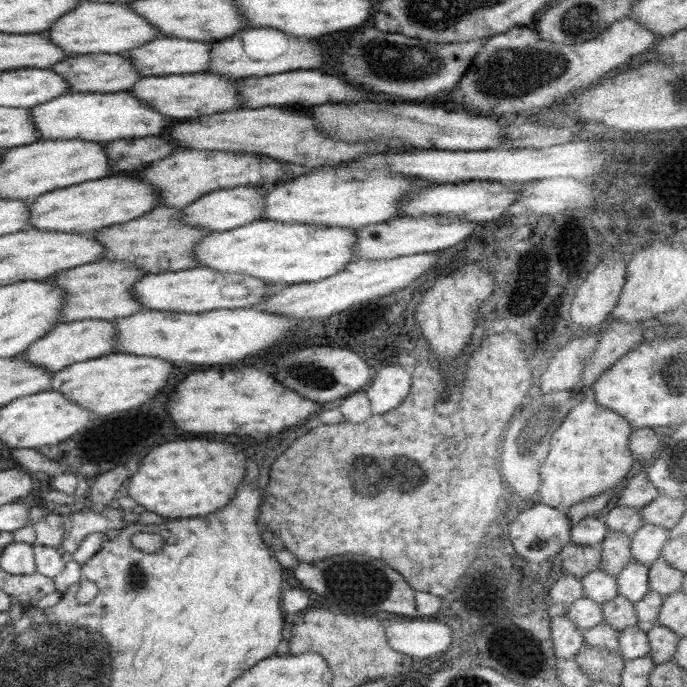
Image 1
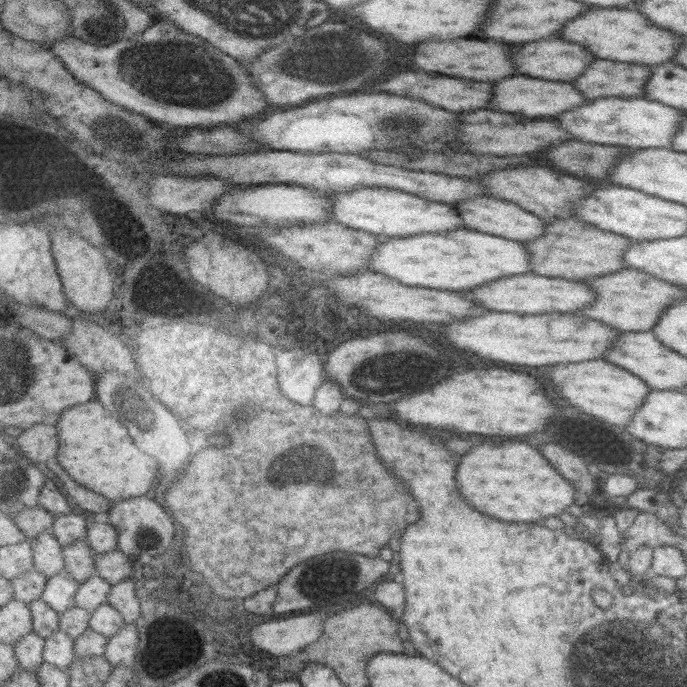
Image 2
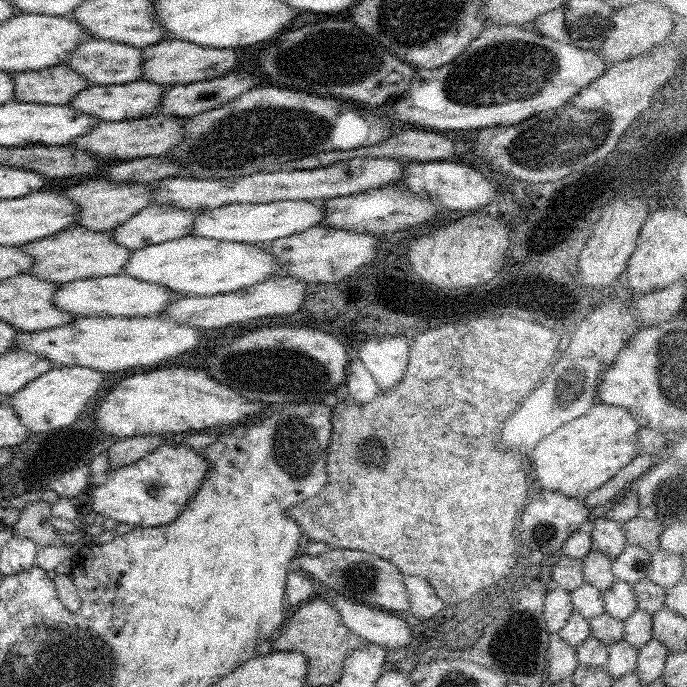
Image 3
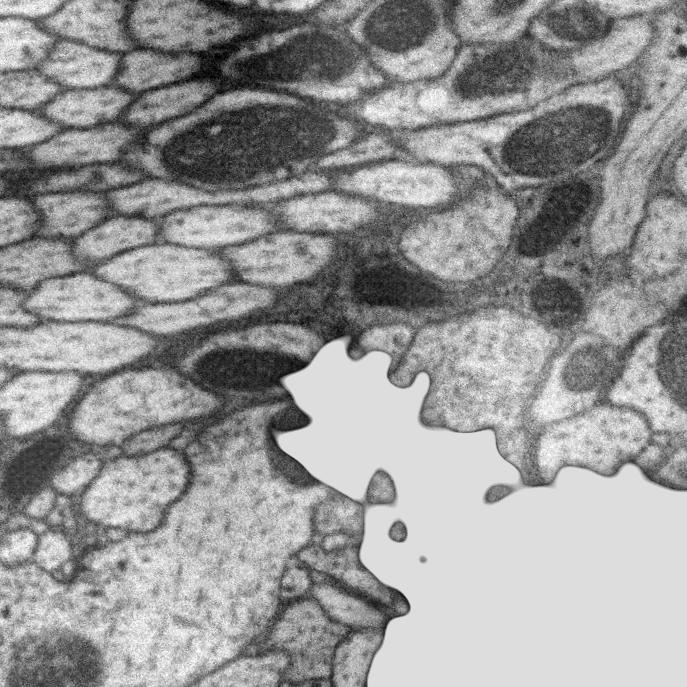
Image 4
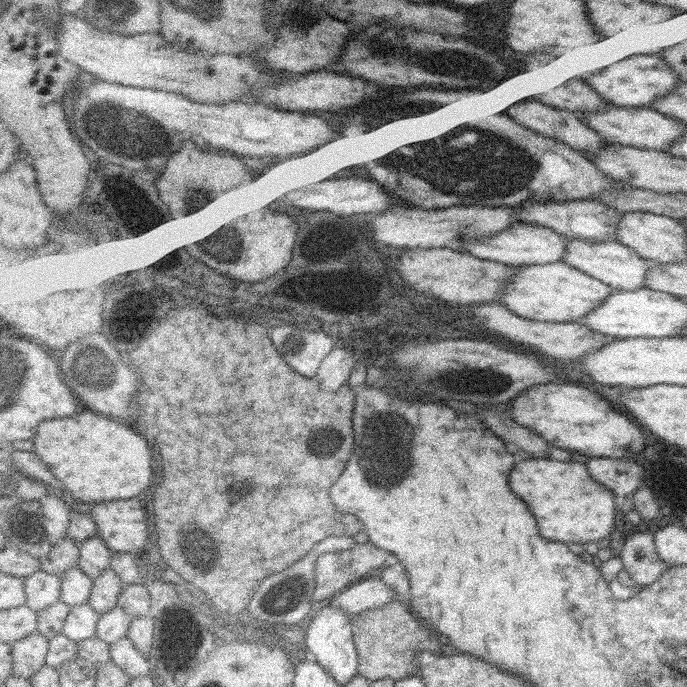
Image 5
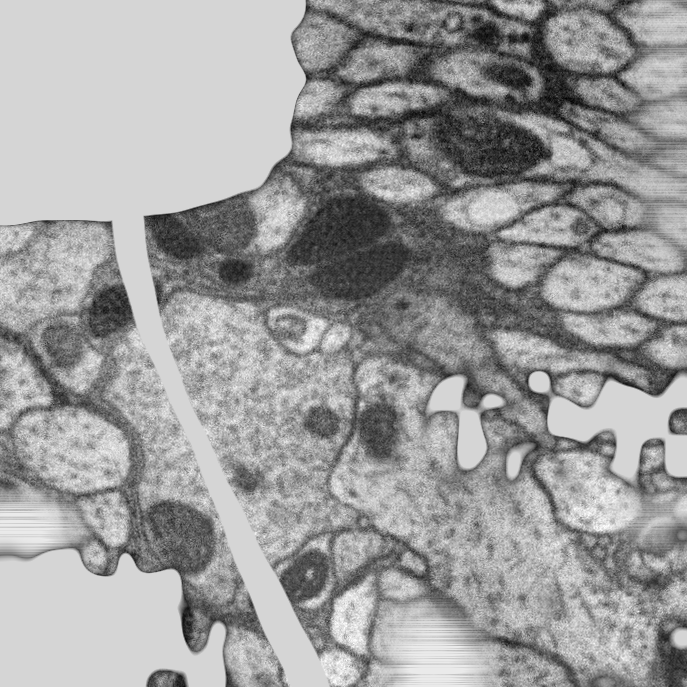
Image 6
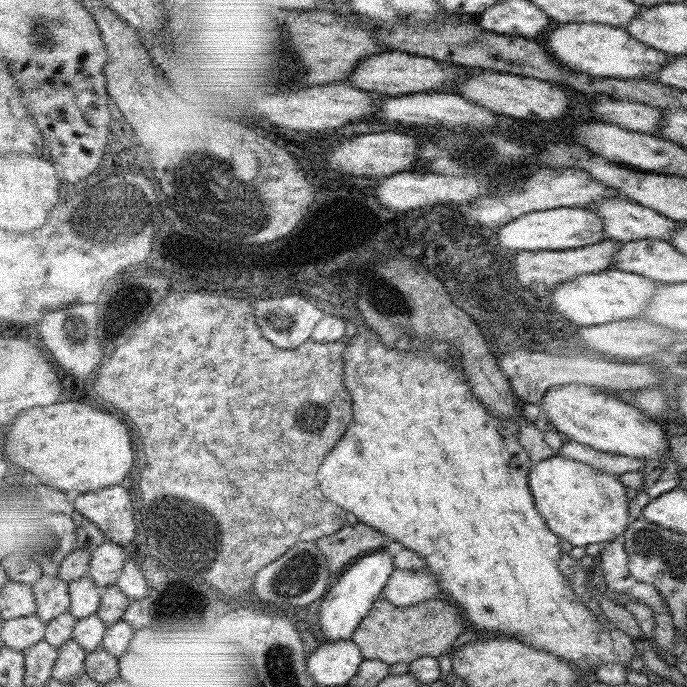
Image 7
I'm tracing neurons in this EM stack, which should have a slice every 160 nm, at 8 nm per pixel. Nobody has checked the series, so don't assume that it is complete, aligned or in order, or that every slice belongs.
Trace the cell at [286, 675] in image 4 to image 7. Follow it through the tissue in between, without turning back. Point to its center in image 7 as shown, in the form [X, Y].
[394, 634]

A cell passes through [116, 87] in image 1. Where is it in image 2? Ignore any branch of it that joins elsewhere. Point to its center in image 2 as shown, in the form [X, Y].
[604, 80]

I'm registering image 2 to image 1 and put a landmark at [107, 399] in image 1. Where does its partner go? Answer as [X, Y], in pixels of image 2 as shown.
[579, 399]

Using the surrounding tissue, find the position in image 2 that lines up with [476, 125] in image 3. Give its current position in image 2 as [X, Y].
[210, 125]

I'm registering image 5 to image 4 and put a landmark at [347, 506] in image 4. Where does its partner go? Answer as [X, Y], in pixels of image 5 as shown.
[342, 514]

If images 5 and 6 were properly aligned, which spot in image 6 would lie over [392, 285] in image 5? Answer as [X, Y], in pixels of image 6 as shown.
[400, 270]

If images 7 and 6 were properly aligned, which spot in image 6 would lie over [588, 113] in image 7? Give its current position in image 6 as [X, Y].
[598, 110]

